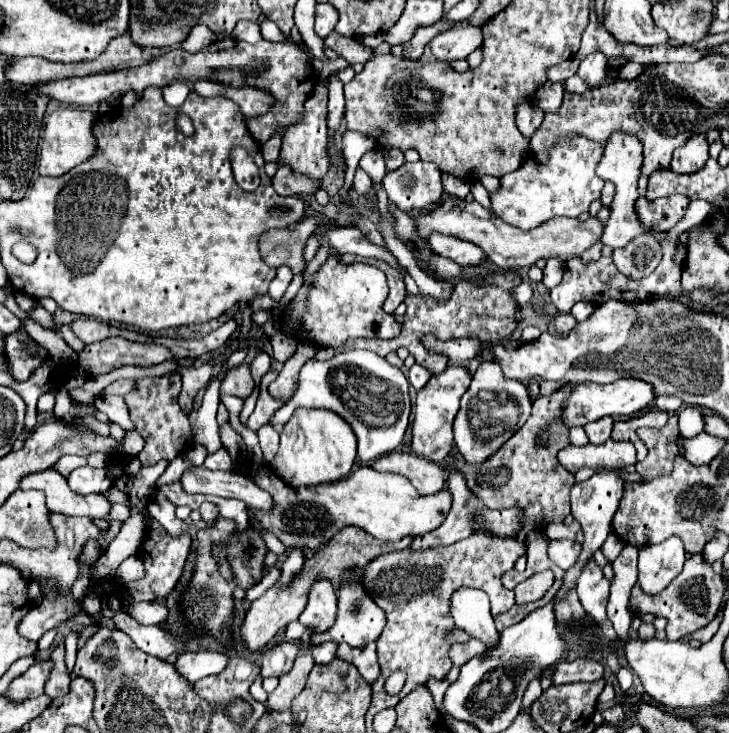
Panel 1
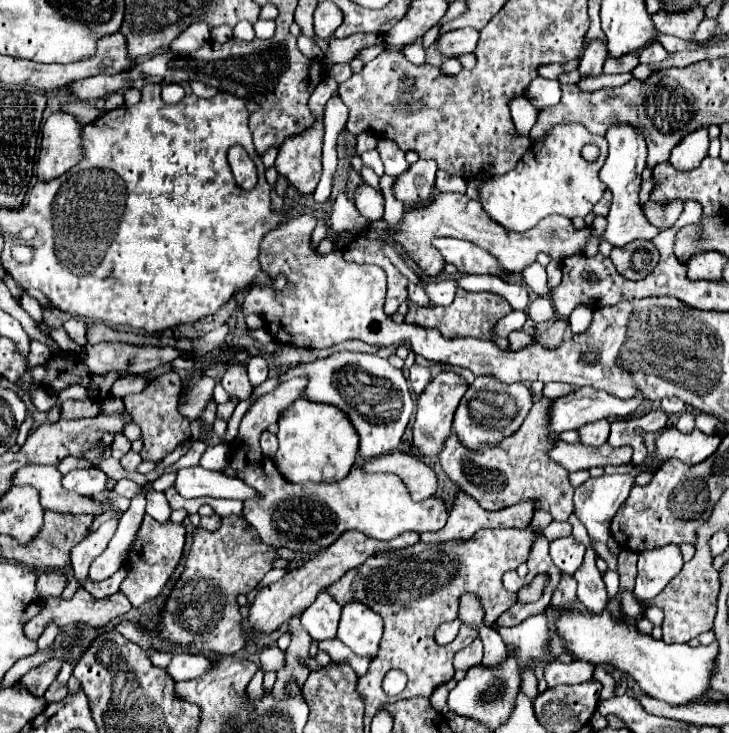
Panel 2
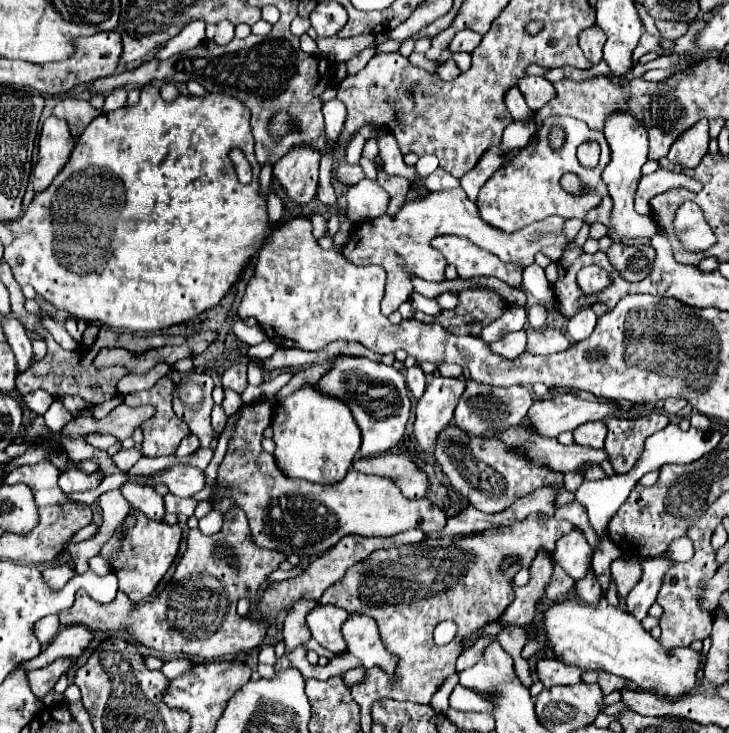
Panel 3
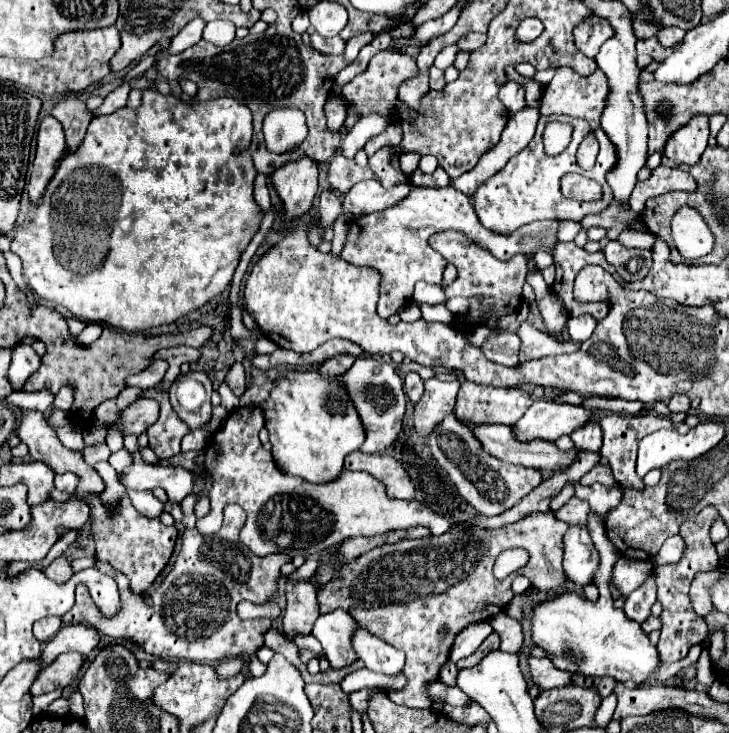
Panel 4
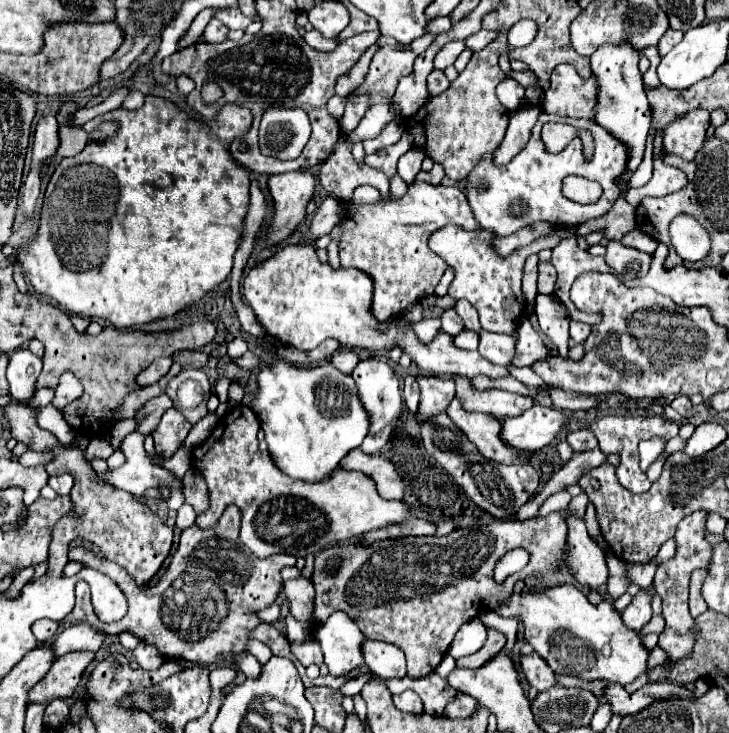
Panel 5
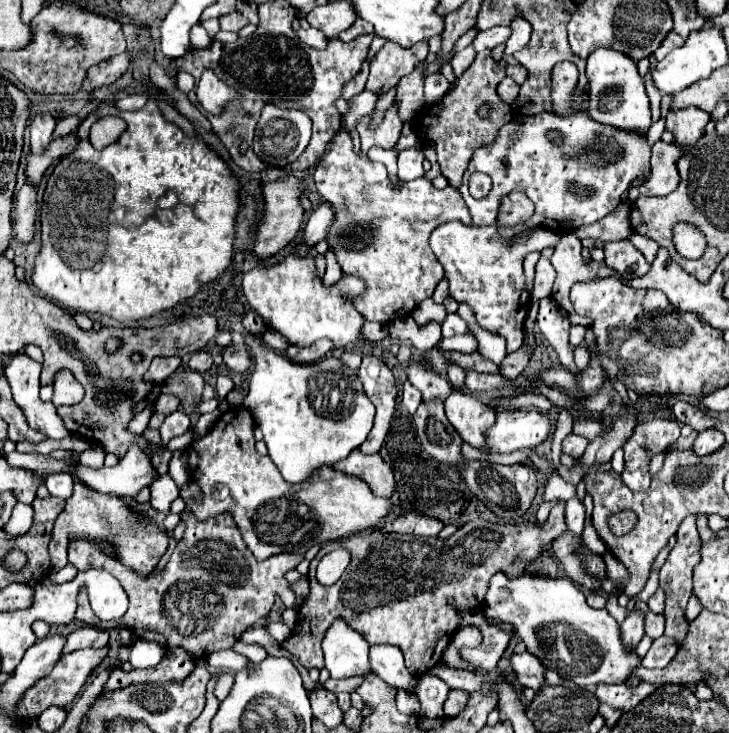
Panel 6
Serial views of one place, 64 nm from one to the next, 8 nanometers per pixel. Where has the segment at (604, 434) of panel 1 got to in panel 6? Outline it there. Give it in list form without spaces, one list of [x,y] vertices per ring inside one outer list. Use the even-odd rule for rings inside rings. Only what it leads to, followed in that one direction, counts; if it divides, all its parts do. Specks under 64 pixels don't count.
[[[568,434],[568,436],[564,438],[564,442],[562,442],[562,450],[568,452],[572,458],[582,456],[584,450],[586,450],[586,446],[588,446],[588,438],[578,436],[578,434]]]

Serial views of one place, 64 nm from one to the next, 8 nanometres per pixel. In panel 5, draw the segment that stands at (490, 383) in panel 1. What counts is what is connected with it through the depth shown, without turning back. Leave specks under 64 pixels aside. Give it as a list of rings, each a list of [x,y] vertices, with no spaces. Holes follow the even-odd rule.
[[[454,376],[456,380],[456,398],[460,400],[462,408],[466,412],[480,412],[488,414],[496,420],[520,416],[524,408],[530,408],[534,404],[532,396],[512,394],[504,390],[476,390],[470,380],[464,380],[462,376]]]

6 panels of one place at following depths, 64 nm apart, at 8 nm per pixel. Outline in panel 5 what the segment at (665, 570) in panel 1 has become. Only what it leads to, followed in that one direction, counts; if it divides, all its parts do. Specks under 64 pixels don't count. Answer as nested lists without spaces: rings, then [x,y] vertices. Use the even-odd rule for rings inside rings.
[[[642,588],[632,602],[622,610],[622,620],[624,624],[628,624],[630,628],[636,628],[636,632],[640,632],[640,628],[652,618],[652,598],[654,598],[654,590],[650,588]]]

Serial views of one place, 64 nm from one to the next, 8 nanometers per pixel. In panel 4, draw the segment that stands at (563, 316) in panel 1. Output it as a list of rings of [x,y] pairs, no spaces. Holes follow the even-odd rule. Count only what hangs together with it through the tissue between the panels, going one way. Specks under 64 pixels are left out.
[[[524,322],[518,328],[518,336],[522,338],[520,360],[544,358],[544,356],[554,356],[554,354],[570,354],[570,352],[574,352],[580,346],[578,342],[560,340],[558,336],[554,336],[550,332],[536,330],[528,322]]]

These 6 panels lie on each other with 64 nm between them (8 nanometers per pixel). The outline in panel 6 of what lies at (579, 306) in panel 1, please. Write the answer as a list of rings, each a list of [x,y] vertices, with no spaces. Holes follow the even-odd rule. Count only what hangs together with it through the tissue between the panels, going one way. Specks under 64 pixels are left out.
[[[572,326],[572,328],[570,328],[570,346],[572,346],[572,348],[584,344],[586,330],[588,330],[586,326]]]

